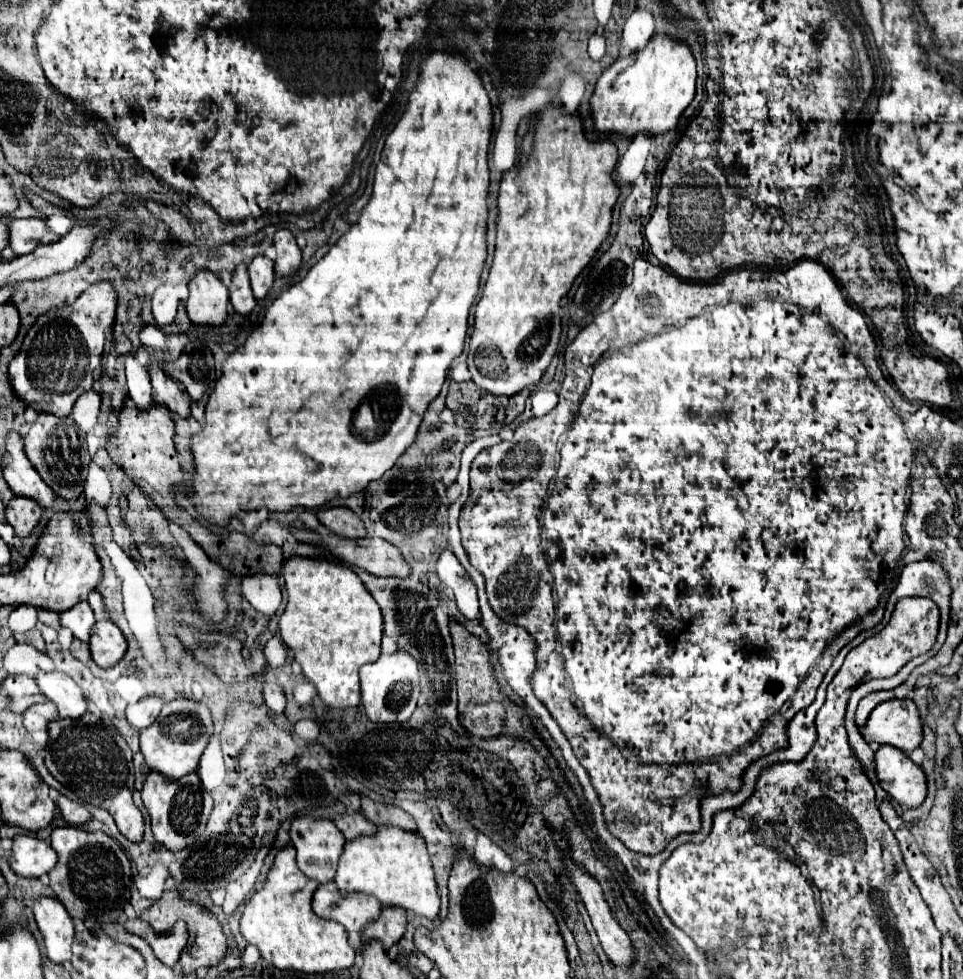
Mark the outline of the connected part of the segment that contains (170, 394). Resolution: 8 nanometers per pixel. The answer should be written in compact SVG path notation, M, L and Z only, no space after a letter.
M148 363L148 373L150 373L150 383L152 383L152 397L156 403L164 403L172 413L180 417L190 417L190 397L178 381L174 381L170 375L162 371L158 363Z

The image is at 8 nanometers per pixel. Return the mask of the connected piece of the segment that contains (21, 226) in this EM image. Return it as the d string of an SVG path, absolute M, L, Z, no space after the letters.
M40 217L16 219L10 225L10 247L14 249L16 255L26 255L34 247L38 247L42 243L54 243L58 239L60 239L60 235L50 231L46 221Z

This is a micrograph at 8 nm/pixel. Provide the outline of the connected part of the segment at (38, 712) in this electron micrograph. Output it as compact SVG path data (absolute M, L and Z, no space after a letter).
M52 701L40 703L40 705L32 705L30 709L24 711L24 725L30 731L38 731L38 729L48 729L50 721L58 719L58 709L54 709Z

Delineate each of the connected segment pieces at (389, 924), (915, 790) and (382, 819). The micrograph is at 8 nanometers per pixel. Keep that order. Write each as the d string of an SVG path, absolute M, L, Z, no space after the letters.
M382 909L378 921L370 921L362 931L362 939L380 939L386 949L390 949L396 941L402 939L406 931L406 911L404 909Z
M882 745L876 751L876 775L882 789L904 807L920 807L926 799L926 775L904 751Z
M362 795L362 813L374 825L396 825L406 831L416 831L416 821L404 809L400 809L396 805L376 803L376 801Z

